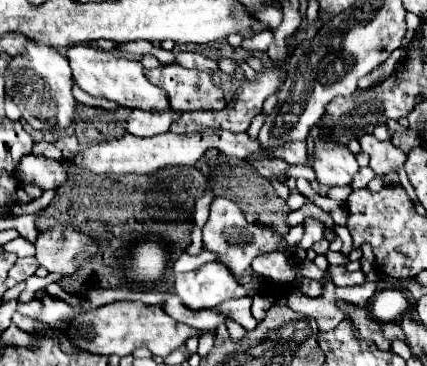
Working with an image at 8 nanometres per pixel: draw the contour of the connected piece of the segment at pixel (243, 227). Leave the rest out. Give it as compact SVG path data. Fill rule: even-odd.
M217 197L211 203L211 213L209 219L203 227L203 245L207 251L213 251L219 255L219 261L225 263L231 273L235 273L237 277L243 277L243 271L251 265L251 261L257 255L263 253L271 253L271 251L283 251L285 255L293 255L295 247L291 249L281 249L279 241L281 241L281 233L269 229L269 227L261 227L261 225L251 225L245 221L245 213L229 199Z

